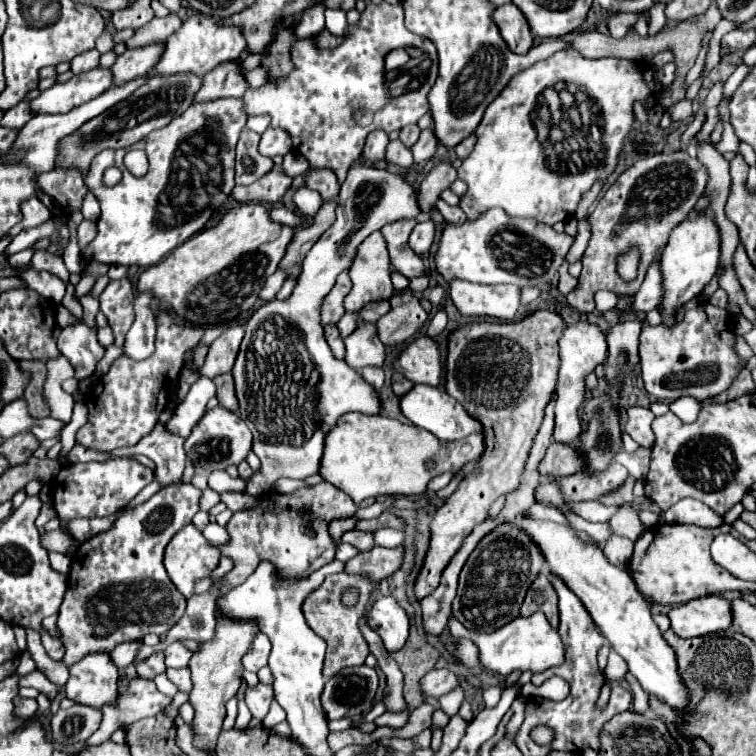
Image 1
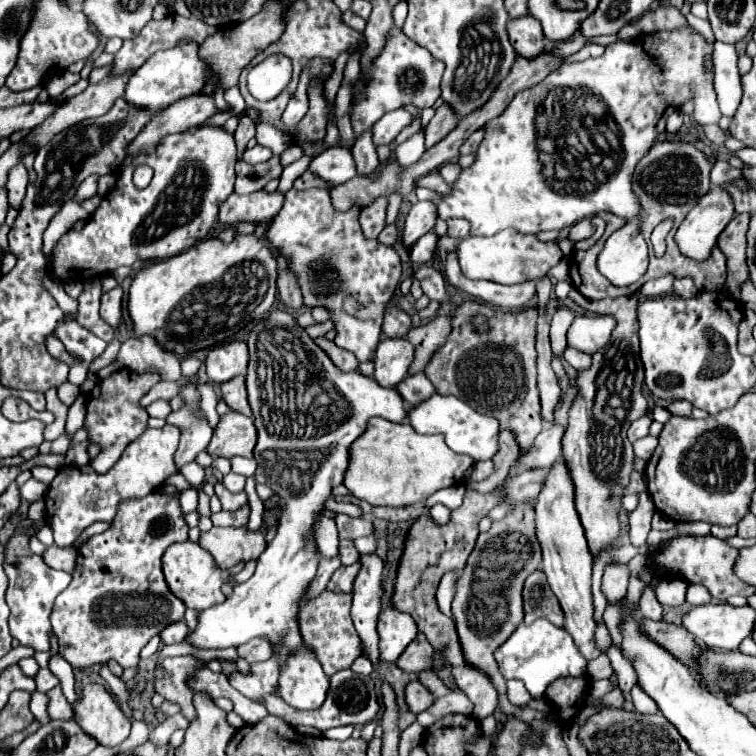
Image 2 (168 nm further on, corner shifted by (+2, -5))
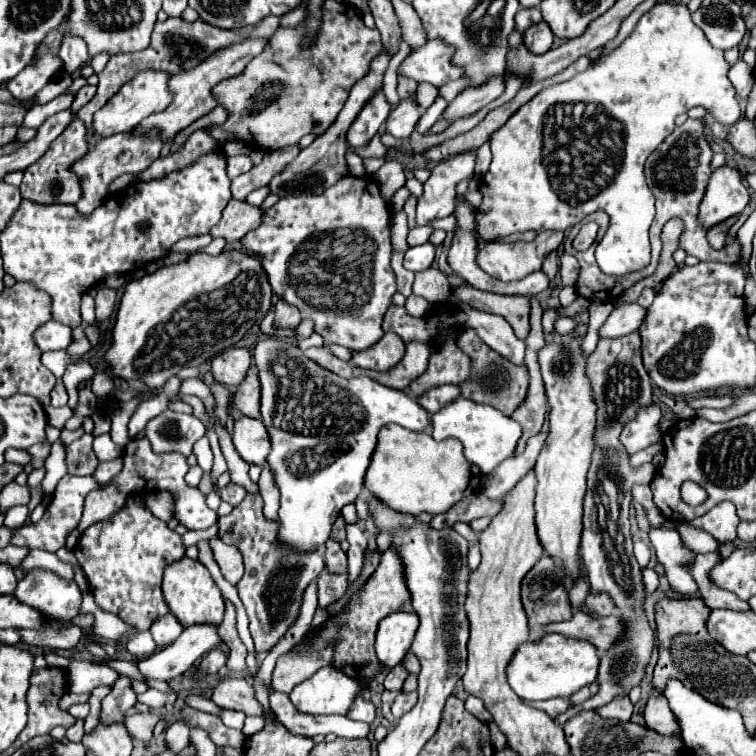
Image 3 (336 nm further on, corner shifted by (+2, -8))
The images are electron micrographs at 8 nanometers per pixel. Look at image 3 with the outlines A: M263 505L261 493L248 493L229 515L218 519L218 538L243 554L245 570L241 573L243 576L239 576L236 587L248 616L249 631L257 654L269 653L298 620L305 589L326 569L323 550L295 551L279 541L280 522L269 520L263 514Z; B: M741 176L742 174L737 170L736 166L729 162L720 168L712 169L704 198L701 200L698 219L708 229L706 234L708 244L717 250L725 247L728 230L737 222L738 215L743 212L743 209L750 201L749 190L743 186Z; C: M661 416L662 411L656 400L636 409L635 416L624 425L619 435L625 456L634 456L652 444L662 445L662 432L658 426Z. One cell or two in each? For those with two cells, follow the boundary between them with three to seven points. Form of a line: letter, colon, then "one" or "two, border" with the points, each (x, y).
A: one
B: two, border (737, 215), (730, 215), (707, 228)
C: one

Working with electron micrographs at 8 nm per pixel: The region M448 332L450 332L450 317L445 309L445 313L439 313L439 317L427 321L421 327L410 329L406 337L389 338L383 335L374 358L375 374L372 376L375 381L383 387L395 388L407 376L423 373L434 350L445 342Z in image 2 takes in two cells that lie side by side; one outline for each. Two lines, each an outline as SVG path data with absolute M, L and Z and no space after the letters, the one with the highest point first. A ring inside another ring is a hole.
M447 309L445 313L439 313L439 317L427 321L421 327L410 329L406 338L416 351L414 364L411 365L408 376L424 372L434 350L445 342L448 332L450 332L450 317L447 315Z
M382 336L374 358L375 381L386 388L395 388L410 373L414 364L415 347L406 337Z

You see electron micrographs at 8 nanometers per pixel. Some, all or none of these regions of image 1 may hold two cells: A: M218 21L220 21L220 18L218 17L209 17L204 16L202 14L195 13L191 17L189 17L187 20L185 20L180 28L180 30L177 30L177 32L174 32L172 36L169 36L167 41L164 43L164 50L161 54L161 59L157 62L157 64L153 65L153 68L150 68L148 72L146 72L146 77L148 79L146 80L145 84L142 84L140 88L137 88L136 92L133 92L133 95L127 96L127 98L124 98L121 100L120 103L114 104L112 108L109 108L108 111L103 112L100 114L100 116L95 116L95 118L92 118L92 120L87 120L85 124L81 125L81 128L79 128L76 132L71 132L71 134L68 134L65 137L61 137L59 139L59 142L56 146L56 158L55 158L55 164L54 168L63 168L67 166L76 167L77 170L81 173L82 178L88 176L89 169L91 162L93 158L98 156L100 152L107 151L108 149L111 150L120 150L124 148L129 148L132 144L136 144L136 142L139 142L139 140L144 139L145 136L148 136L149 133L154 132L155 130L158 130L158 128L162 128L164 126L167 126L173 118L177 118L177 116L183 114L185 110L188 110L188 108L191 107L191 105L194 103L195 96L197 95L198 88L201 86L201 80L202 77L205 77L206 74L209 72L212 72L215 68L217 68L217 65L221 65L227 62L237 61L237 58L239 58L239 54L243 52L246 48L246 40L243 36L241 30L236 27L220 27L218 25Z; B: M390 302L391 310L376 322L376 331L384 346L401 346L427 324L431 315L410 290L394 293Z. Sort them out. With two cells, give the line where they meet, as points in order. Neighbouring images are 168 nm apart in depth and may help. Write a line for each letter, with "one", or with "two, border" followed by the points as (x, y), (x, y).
A: two, border (201, 77), (192, 73), (180, 73), (154, 75), (148, 78)
B: one

